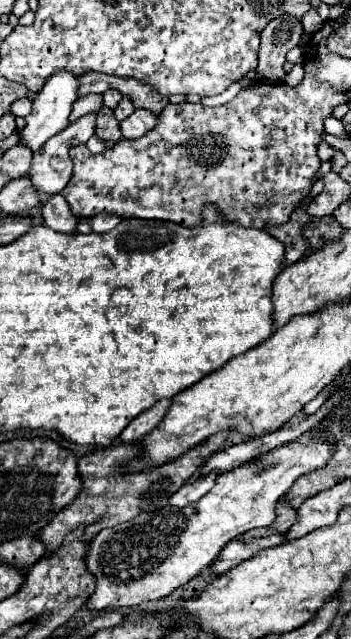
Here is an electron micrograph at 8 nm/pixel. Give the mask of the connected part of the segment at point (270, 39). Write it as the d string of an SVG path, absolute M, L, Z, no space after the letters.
M279 16L261 32L257 76L269 84L279 84L285 78L285 54L301 40L303 26L291 16Z

